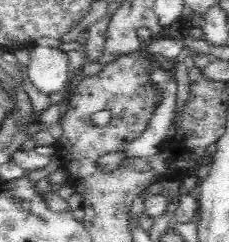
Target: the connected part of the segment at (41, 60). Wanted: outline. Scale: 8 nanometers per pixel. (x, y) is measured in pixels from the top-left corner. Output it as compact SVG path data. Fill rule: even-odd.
M41 45L29 48L29 78L43 94L64 92L71 78L69 70L69 56L60 48Z

